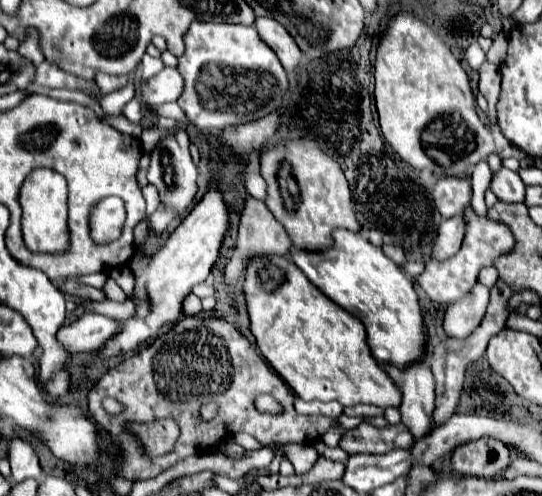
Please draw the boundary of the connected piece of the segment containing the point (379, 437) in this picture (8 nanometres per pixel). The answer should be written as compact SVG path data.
M360 423L356 429L344 433L344 437L340 439L340 449L344 449L346 453L386 453L396 449L412 449L414 445L414 437L410 435L410 431L406 431L406 427L402 427L402 423L394 425L394 427L372 427L370 423Z

